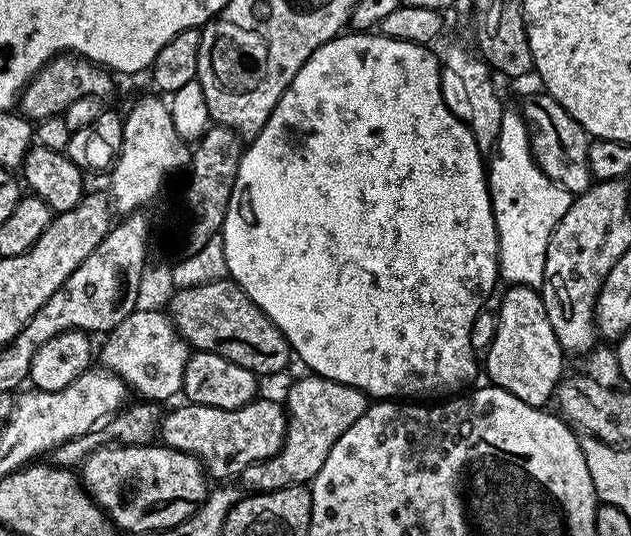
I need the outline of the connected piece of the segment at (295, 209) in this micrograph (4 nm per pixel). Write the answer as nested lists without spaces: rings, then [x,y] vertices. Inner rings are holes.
[[[346,31],[341,35],[332,38],[328,43],[324,43],[311,55],[296,71],[292,83],[284,91],[284,95],[276,103],[268,123],[258,132],[245,146],[242,154],[242,162],[236,175],[236,183],[232,187],[232,199],[228,203],[226,218],[222,224],[223,249],[227,257],[227,271],[235,285],[239,285],[242,290],[251,297],[255,303],[280,327],[280,331],[286,336],[286,341],[290,344],[291,350],[307,365],[311,374],[327,377],[341,385],[356,387],[370,399],[446,399],[451,395],[458,395],[471,384],[477,373],[480,373],[480,365],[474,362],[476,358],[475,349],[469,343],[469,335],[472,332],[472,323],[479,312],[487,308],[486,300],[490,297],[490,292],[494,289],[494,284],[499,284],[498,275],[498,232],[494,222],[494,212],[490,206],[490,187],[488,184],[488,169],[484,164],[484,154],[476,147],[476,139],[472,131],[444,103],[442,94],[442,67],[438,63],[438,54],[433,48],[425,45],[418,45],[416,42],[401,41],[398,38],[383,36],[378,31]]]

